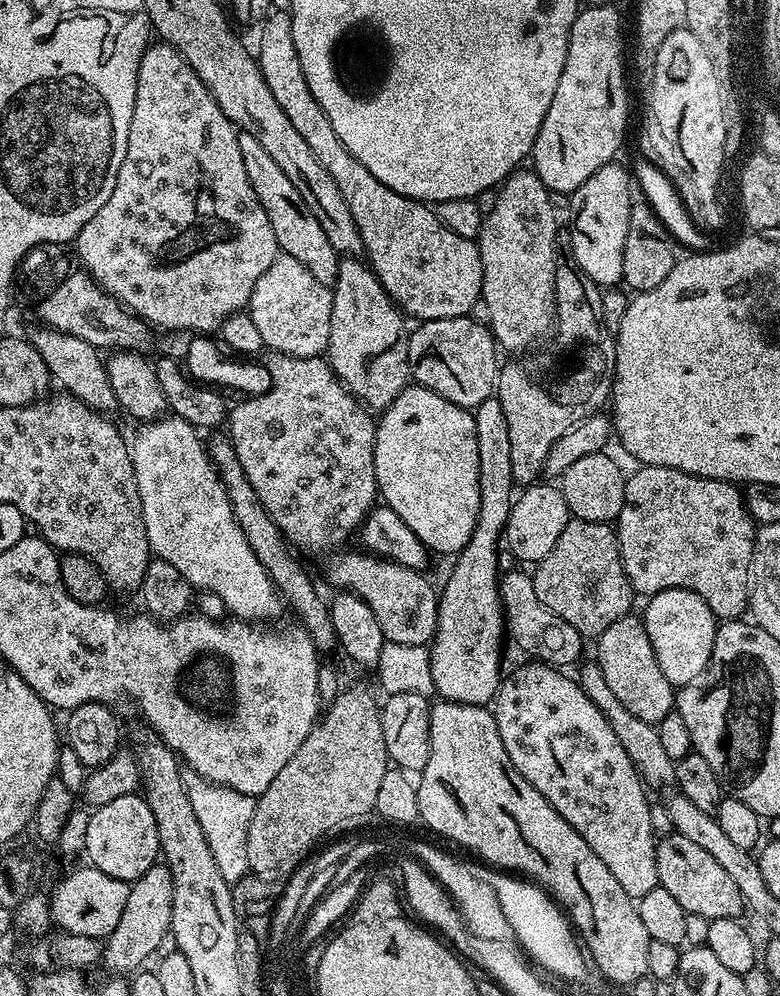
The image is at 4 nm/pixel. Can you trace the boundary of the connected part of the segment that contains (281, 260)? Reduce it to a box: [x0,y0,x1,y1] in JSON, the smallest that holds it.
[247,254,332,356]

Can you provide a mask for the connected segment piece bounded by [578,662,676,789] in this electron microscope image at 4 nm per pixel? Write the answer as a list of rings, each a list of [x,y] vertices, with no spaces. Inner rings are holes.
[[[595,662],[583,664],[579,665],[581,668],[578,673],[582,690],[586,690],[586,694],[594,702],[594,706],[598,706],[598,710],[602,710],[602,714],[610,722],[614,734],[618,734],[618,742],[622,742],[622,750],[626,750],[626,754],[630,754],[634,766],[640,772],[641,780],[649,789],[660,788],[663,784],[671,785],[676,779],[676,761],[670,759],[665,753],[662,741],[658,738],[656,725],[642,722],[642,718],[636,718],[634,714],[630,714],[630,710],[626,710],[626,706],[622,706],[622,702],[618,702],[618,698],[614,698],[614,693],[610,690],[599,664]]]

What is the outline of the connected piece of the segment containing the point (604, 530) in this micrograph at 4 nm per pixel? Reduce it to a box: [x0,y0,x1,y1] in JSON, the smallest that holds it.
[531,519,633,638]

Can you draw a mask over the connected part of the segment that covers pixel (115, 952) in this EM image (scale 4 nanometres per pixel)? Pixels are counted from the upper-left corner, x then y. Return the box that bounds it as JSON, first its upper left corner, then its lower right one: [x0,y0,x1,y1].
[102,862,174,973]

